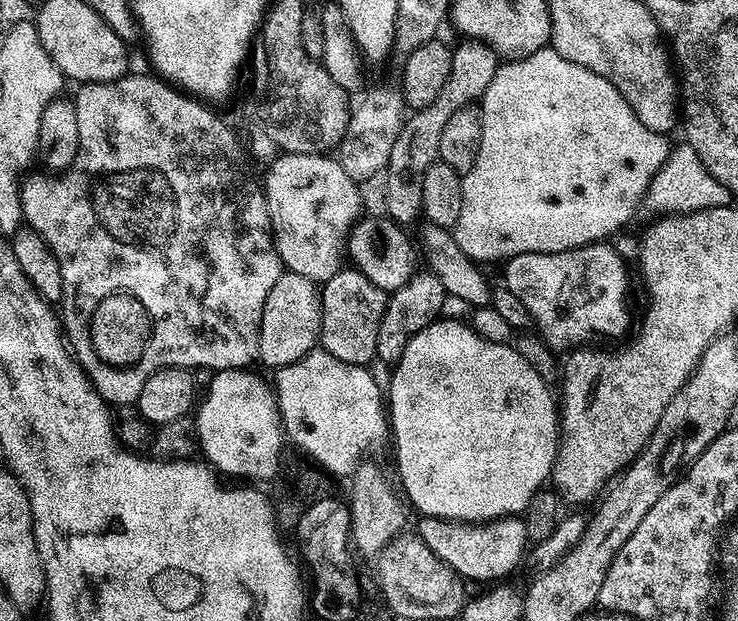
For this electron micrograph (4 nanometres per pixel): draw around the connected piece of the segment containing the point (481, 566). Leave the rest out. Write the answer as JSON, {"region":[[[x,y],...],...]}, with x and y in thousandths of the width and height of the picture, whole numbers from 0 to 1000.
{"region":[[[576,833],[568,841],[570,844],[566,866],[572,873],[577,873],[577,879],[583,879],[583,886],[588,886],[588,892],[593,892],[593,899],[599,899],[599,905],[604,905],[604,911],[614,915],[625,931],[634,937],[638,937],[638,934],[678,937],[688,931],[688,926],[703,911],[705,900],[710,895],[710,881],[717,881],[718,876],[713,860],[713,847],[709,836],[705,834],[665,837],[653,844],[626,844],[622,839],[603,839]]]}

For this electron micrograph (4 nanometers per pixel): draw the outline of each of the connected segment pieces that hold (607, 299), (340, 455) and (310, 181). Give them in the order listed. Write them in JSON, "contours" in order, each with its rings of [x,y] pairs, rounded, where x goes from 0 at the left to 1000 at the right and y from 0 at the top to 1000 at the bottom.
{"contours":[[[[809,390],[806,393],[791,393],[787,399],[774,399],[772,403],[762,403],[760,406],[714,406],[713,409],[702,409],[701,412],[690,412],[680,432],[680,444],[683,438],[682,462],[690,464],[696,473],[696,480],[702,480],[702,486],[707,486],[707,493],[713,493],[713,499],[718,499],[725,527],[733,535],[734,544],[745,560],[751,564],[774,562],[776,557],[790,556],[801,541],[837,541],[851,525],[851,490],[846,481],[851,477],[851,438],[846,433],[846,419],[828,399],[828,391]]],[[[424,564],[407,581],[373,594],[371,636],[389,707],[397,717],[409,712],[438,741],[438,750],[454,755],[454,768],[472,770],[489,752],[488,739],[528,702],[523,668],[523,638],[518,618],[491,586],[470,586],[453,570]]],[[[386,245],[375,253],[363,279],[355,283],[355,301],[369,359],[369,388],[374,391],[379,424],[389,436],[427,454],[453,448],[469,419],[472,377],[491,341],[488,296],[469,280],[459,256],[450,248]]]]}

